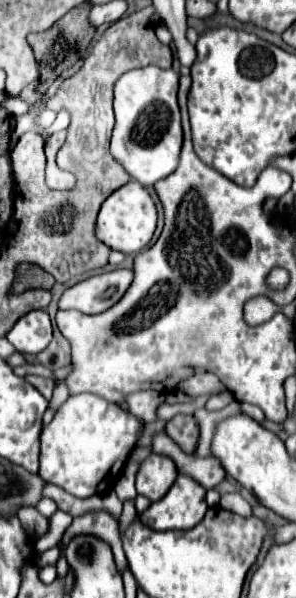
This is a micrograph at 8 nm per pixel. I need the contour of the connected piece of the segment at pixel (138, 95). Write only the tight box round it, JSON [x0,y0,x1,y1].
[111,67,183,187]

